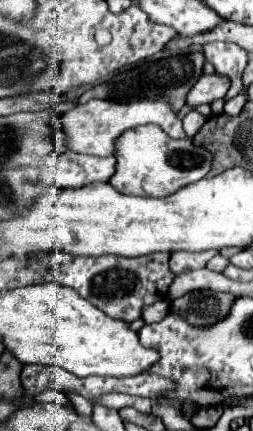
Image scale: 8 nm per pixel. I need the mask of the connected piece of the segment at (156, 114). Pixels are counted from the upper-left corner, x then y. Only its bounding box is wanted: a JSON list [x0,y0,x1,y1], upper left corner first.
[48,100,186,156]

